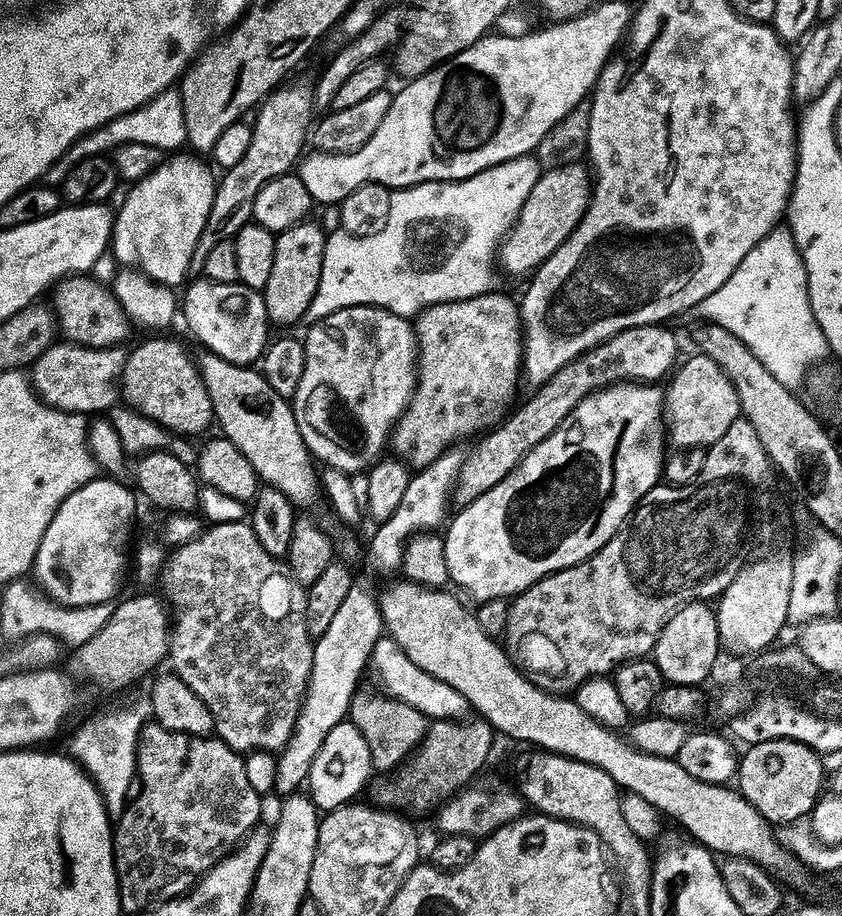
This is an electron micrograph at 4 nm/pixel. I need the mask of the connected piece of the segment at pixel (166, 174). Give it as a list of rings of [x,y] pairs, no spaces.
[[[176,154],[165,159],[159,168],[153,169],[147,177],[128,188],[128,197],[125,198],[120,212],[118,208],[114,216],[110,245],[111,255],[113,257],[116,255],[120,266],[140,272],[143,276],[148,276],[155,284],[165,284],[173,290],[183,289],[189,283],[196,253],[192,248],[192,240],[200,240],[204,231],[208,229],[210,210],[214,206],[218,187],[217,177],[212,177],[213,169],[211,167],[208,169],[200,161],[203,159],[199,155],[180,155],[184,154]]]

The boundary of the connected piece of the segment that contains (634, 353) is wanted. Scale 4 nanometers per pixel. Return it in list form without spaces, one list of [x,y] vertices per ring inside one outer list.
[[[668,326],[631,328],[598,346],[593,352],[580,356],[539,387],[536,397],[524,405],[502,428],[494,431],[476,450],[472,457],[463,461],[460,479],[454,489],[455,503],[467,506],[482,494],[494,490],[498,482],[519,466],[550,434],[554,434],[578,410],[586,398],[611,388],[614,384],[646,384],[660,382],[663,376],[671,377],[680,356],[680,344]]]

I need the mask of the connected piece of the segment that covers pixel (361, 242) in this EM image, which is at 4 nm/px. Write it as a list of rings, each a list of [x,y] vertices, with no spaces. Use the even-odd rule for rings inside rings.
[[[523,156],[517,160],[506,162],[502,166],[494,166],[482,174],[478,174],[469,180],[458,180],[454,184],[419,184],[417,188],[401,188],[393,191],[390,202],[390,222],[386,222],[386,230],[382,230],[373,236],[352,236],[343,230],[333,231],[326,242],[326,254],[322,262],[322,282],[318,294],[314,294],[314,302],[310,306],[307,314],[309,321],[325,320],[330,318],[330,314],[338,314],[347,308],[357,308],[366,306],[367,308],[385,308],[395,316],[405,318],[415,318],[427,308],[432,308],[435,304],[449,304],[459,300],[469,300],[485,296],[487,292],[493,291],[492,284],[492,264],[497,263],[498,253],[501,243],[516,224],[520,211],[523,210],[526,200],[530,197],[530,192],[539,182],[542,175],[542,167],[539,161],[532,156]]]

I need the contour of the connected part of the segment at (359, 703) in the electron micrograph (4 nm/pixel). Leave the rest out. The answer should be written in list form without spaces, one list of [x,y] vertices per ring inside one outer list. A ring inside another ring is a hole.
[[[359,693],[351,701],[349,721],[366,740],[373,769],[377,773],[392,772],[404,759],[407,761],[423,744],[424,739],[428,737],[430,721],[428,717],[408,705],[394,703],[384,696],[380,698],[361,694]]]

